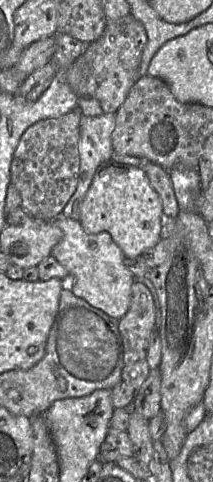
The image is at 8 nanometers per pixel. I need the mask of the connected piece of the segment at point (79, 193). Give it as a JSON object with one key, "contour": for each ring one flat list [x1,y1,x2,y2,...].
{"contour":[[115,114,95,117,81,115,79,121,79,174,75,192,62,211,66,218,80,220,80,207,97,168,112,159,111,135]]}

